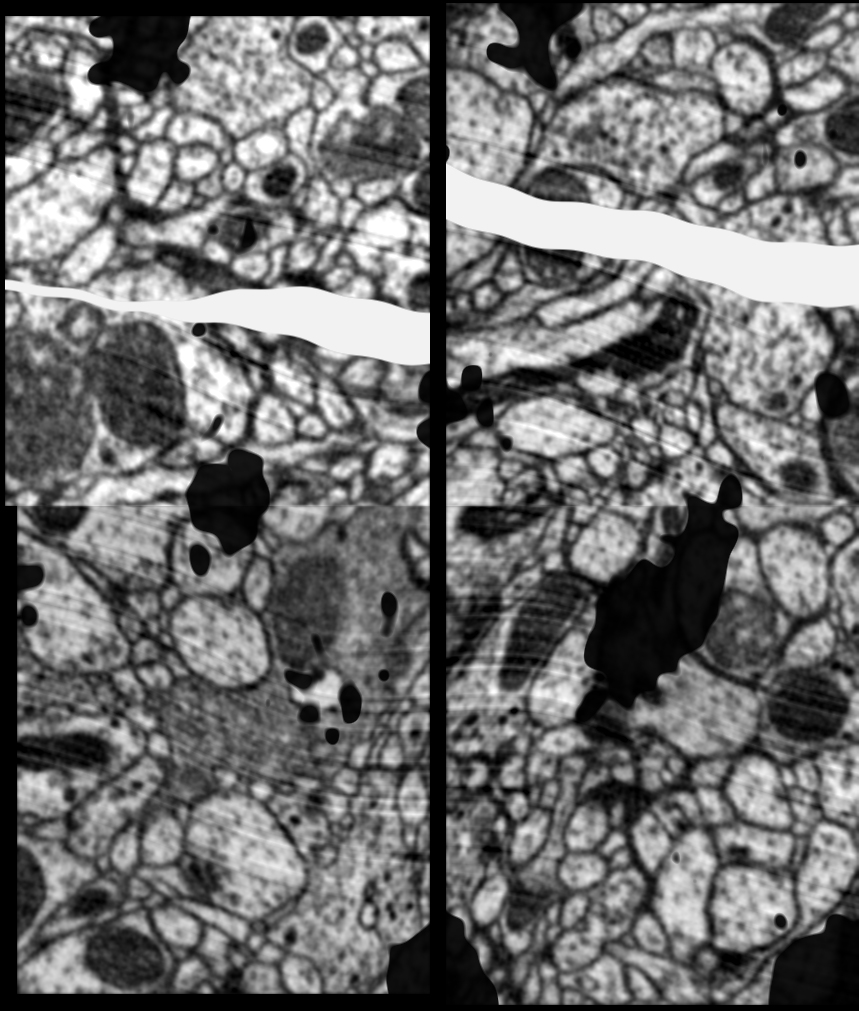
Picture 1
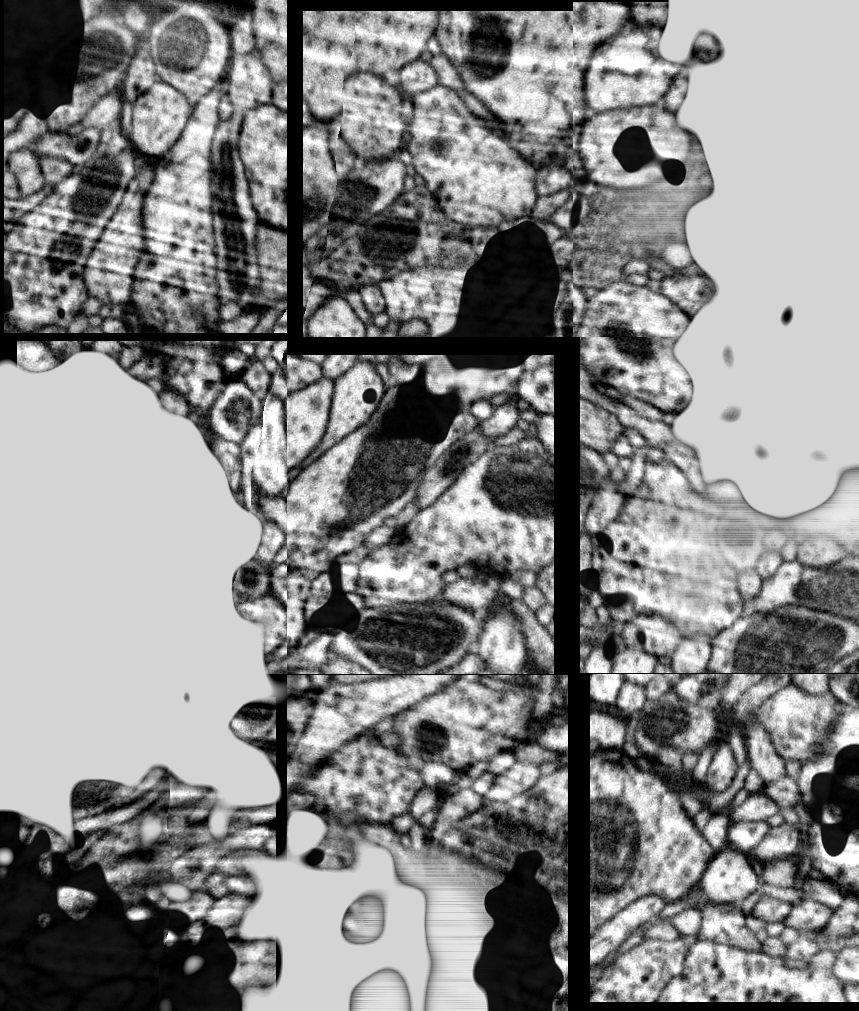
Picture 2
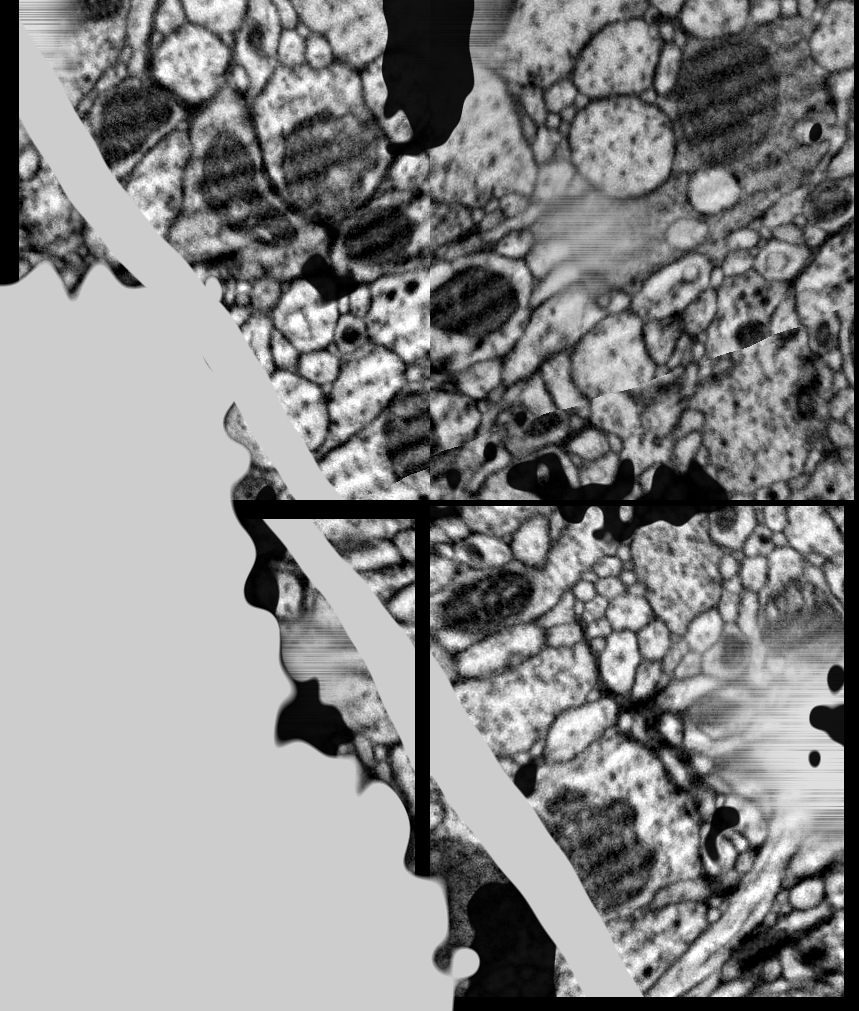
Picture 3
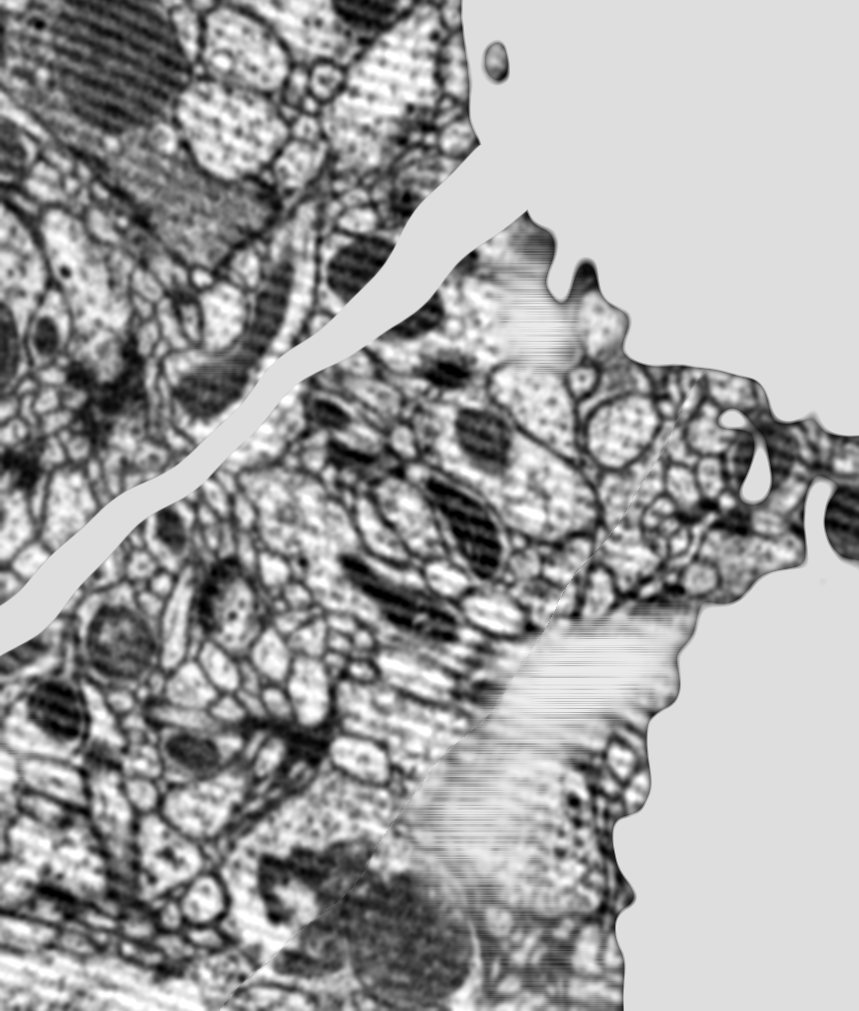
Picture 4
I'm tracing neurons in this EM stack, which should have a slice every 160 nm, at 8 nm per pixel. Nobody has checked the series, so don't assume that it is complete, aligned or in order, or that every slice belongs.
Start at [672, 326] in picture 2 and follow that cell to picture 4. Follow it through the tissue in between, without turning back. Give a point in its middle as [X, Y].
[223, 310]

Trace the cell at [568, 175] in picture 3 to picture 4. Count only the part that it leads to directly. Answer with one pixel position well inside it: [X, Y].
[299, 163]

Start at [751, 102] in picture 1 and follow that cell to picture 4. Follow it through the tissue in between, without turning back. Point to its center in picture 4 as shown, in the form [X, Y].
[599, 597]

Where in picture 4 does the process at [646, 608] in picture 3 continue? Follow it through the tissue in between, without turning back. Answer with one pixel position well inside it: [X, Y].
[311, 640]

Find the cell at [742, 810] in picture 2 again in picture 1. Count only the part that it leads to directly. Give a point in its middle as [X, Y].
[360, 291]

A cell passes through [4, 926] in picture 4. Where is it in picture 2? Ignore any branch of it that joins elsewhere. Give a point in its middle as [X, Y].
[808, 916]

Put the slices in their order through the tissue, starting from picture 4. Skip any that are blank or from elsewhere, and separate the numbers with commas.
4, 3, 1, 2

